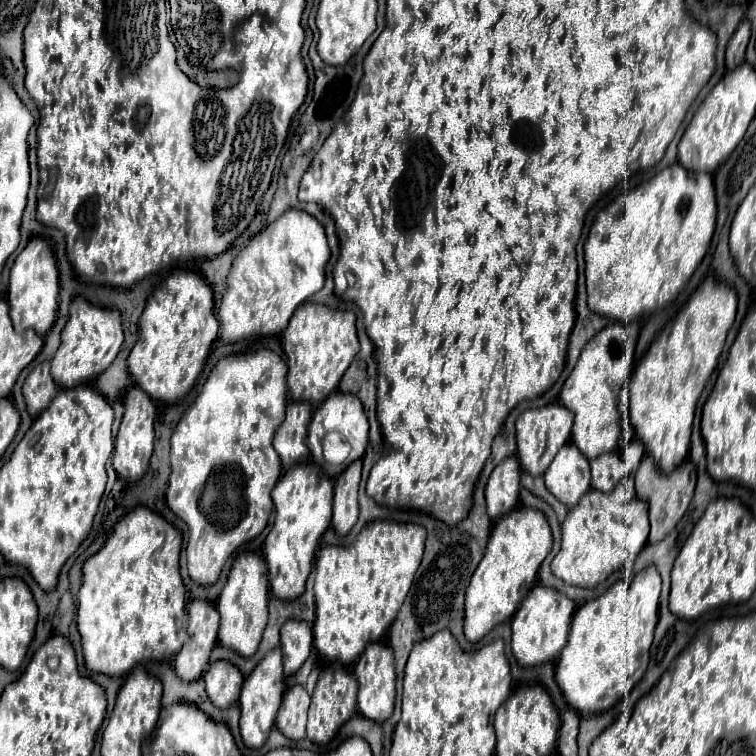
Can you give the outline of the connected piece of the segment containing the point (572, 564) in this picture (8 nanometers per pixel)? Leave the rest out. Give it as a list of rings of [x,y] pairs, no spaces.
[[[631,476],[623,478],[611,492],[599,492],[593,488],[579,500],[579,504],[575,508],[571,508],[567,512],[567,518],[561,524],[561,532],[563,532],[561,550],[555,556],[555,560],[551,562],[551,570],[565,584],[579,586],[579,588],[595,588],[609,574],[620,570],[624,562],[633,564],[634,567],[635,562],[629,562],[629,560],[636,560],[639,552],[647,543],[649,531],[648,505],[637,500]]]

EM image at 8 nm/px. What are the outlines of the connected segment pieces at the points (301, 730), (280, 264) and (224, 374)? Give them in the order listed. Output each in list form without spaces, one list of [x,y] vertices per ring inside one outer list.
[[[295,684],[285,692],[275,724],[287,738],[291,738],[291,740],[305,738],[309,702],[311,702],[311,696],[307,694],[305,686],[301,686],[301,684]]]
[[[291,210],[279,216],[257,236],[253,236],[233,260],[233,270],[229,270],[227,274],[227,292],[223,294],[219,308],[219,326],[221,326],[219,338],[227,344],[233,344],[249,336],[273,336],[285,330],[295,308],[307,302],[313,294],[317,294],[323,288],[327,262],[329,262],[329,246],[325,228],[311,214],[303,210]]]
[[[261,350],[261,352],[253,352],[253,354],[235,354],[235,356],[225,356],[217,362],[217,366],[213,368],[209,380],[205,382],[203,390],[199,392],[197,400],[189,406],[189,410],[183,414],[183,418],[179,420],[175,432],[173,432],[173,438],[171,438],[171,478],[169,478],[169,488],[167,488],[167,494],[165,494],[165,500],[167,500],[167,506],[189,526],[189,532],[191,532],[191,538],[189,538],[189,544],[187,544],[187,566],[189,566],[189,574],[195,582],[207,586],[207,584],[213,584],[227,558],[243,544],[243,542],[249,542],[253,540],[255,536],[259,536],[263,532],[263,528],[267,526],[269,522],[269,516],[271,516],[271,510],[273,510],[273,500],[271,500],[271,490],[273,486],[277,484],[279,476],[281,476],[281,460],[279,460],[279,454],[275,452],[273,448],[273,436],[279,428],[279,424],[283,424],[283,416],[285,416],[285,404],[287,404],[287,384],[285,384],[285,374],[287,374],[287,364],[283,362],[283,358],[279,358],[275,352],[271,350]]]

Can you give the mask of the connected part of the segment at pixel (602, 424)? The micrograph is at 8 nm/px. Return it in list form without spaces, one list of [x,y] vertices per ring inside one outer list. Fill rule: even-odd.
[[[623,324],[607,326],[583,348],[577,366],[563,384],[561,402],[575,414],[571,440],[589,460],[603,452],[611,452],[619,440],[621,420],[617,404],[619,404],[619,392],[629,380],[631,352],[633,348],[629,346]]]

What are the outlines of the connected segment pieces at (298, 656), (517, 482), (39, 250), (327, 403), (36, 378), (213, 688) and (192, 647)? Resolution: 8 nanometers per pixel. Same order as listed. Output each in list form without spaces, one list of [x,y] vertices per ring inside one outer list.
[[[287,620],[281,628],[281,650],[283,650],[283,670],[285,676],[295,674],[313,648],[313,630],[303,620]]]
[[[507,456],[501,460],[489,476],[487,482],[487,512],[489,516],[501,518],[511,512],[519,502],[519,488],[521,488],[521,466],[515,456]]]
[[[33,238],[23,248],[23,252],[15,258],[15,264],[11,268],[11,280],[9,280],[9,308],[11,308],[11,322],[17,332],[33,328],[39,336],[45,336],[45,332],[55,322],[57,312],[57,296],[59,296],[59,270],[53,256],[53,248],[43,238]]]
[[[333,392],[331,396],[327,396],[327,400],[323,400],[319,404],[319,408],[313,414],[313,420],[309,424],[309,436],[307,436],[307,446],[311,450],[311,456],[315,460],[315,464],[319,464],[321,468],[325,468],[325,458],[323,458],[323,438],[327,436],[327,432],[339,432],[341,436],[345,436],[345,440],[351,444],[351,454],[347,458],[347,464],[351,464],[353,460],[361,458],[367,446],[367,432],[369,432],[369,422],[363,410],[363,404],[359,404],[357,396],[347,396],[343,392]]]
[[[41,362],[37,364],[25,384],[23,384],[23,396],[27,402],[27,410],[31,416],[37,416],[43,408],[47,408],[49,400],[57,394],[57,384],[55,380],[51,380],[51,370],[49,370],[49,362]]]
[[[217,660],[209,664],[209,670],[205,672],[203,680],[207,684],[209,700],[217,708],[229,708],[239,700],[243,674],[229,660]]]
[[[191,600],[187,614],[189,640],[175,656],[175,672],[183,682],[193,682],[209,664],[209,654],[217,642],[219,612],[207,600]]]

